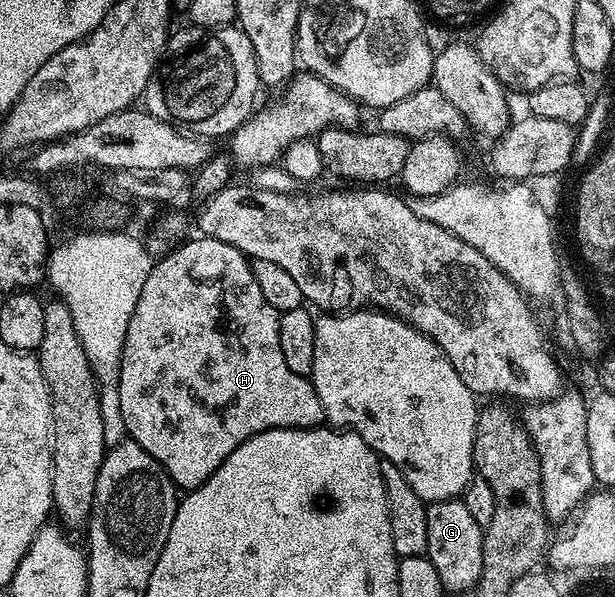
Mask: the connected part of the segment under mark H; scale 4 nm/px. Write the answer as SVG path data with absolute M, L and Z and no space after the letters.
M191 237L178 249L168 256L157 259L151 265L150 275L148 280L144 280L140 300L132 312L132 320L124 336L122 366L118 370L118 399L127 435L162 465L175 486L186 492L204 484L204 480L208 480L208 476L212 476L212 472L216 472L216 468L220 468L223 460L237 446L244 444L244 440L265 430L308 430L321 427L324 422L320 396L314 390L313 381L307 375L292 372L292 368L288 368L288 363L284 360L284 352L280 352L280 324L278 323L280 311L272 308L264 292L260 292L260 284L256 284L253 265L246 255L232 244L224 244L215 238L197 237Z

